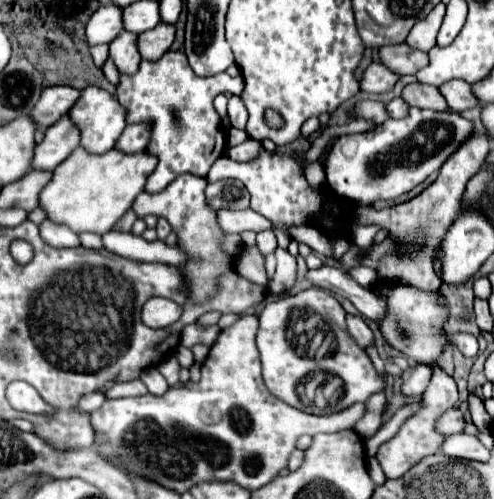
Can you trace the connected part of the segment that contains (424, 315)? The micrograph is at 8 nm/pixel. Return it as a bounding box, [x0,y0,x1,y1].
[374,282,448,364]

